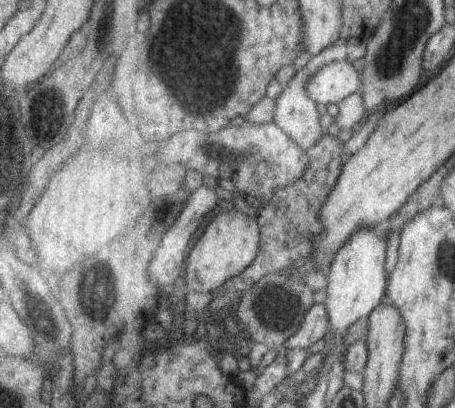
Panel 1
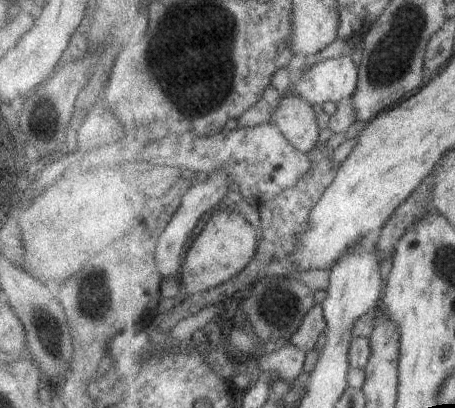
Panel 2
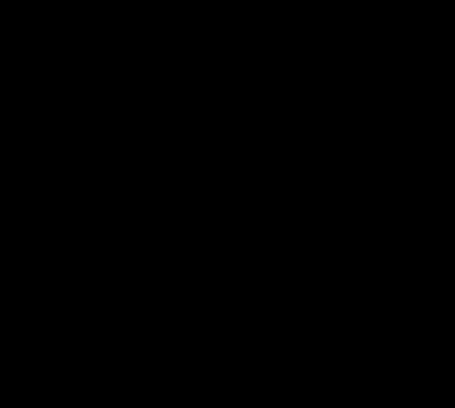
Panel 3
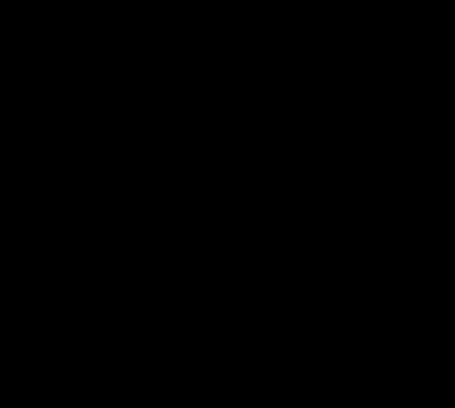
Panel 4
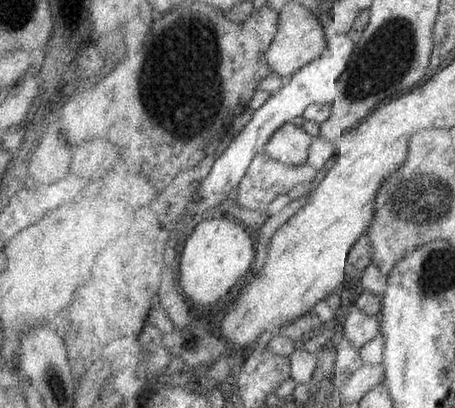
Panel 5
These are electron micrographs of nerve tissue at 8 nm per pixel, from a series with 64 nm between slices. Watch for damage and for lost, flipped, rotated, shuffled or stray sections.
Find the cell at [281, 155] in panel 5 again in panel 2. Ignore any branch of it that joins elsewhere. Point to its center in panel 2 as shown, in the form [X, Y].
[297, 119]

